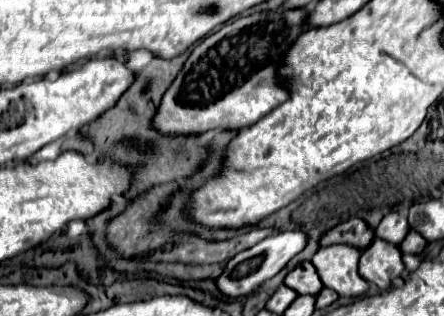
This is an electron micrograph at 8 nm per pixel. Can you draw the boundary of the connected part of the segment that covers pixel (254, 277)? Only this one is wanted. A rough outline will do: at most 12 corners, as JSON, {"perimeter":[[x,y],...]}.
{"perimeter":[[281,231],[237,253],[217,277],[229,297],[275,277],[309,239]]}

